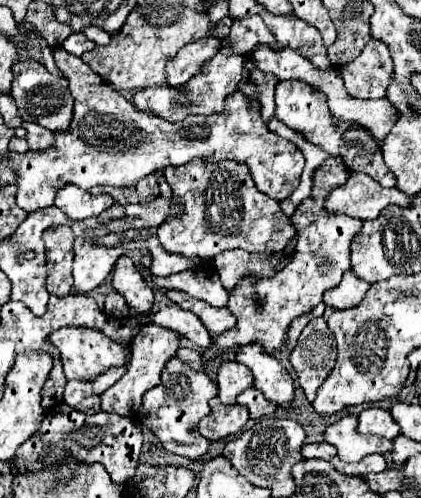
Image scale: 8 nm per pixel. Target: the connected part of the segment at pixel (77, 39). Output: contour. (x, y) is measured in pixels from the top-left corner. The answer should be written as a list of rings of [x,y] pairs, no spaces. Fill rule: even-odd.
[[[70,34],[66,40],[64,40],[64,50],[68,50],[70,54],[74,56],[82,56],[86,50],[92,50],[96,44],[88,38],[84,38],[84,34]]]

